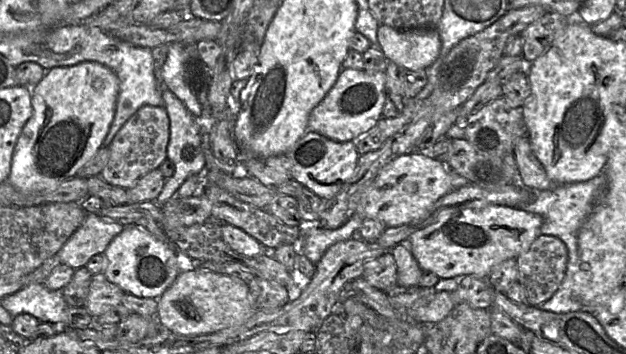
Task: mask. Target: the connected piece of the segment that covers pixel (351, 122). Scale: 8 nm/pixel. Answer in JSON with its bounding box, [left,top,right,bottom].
[308,68,386,142]

